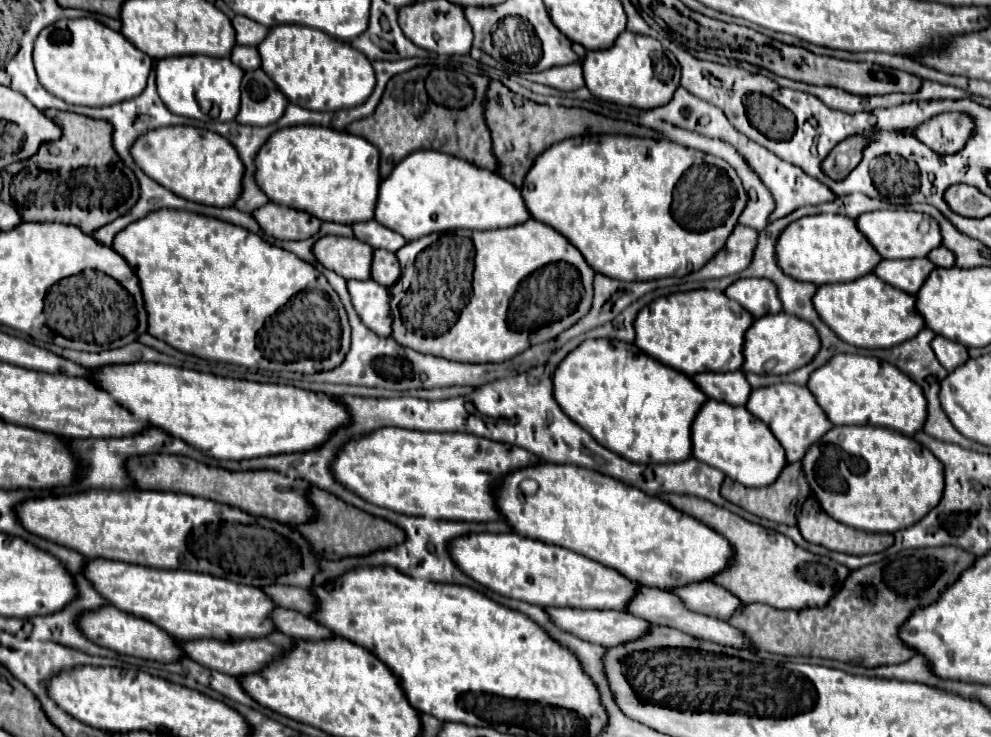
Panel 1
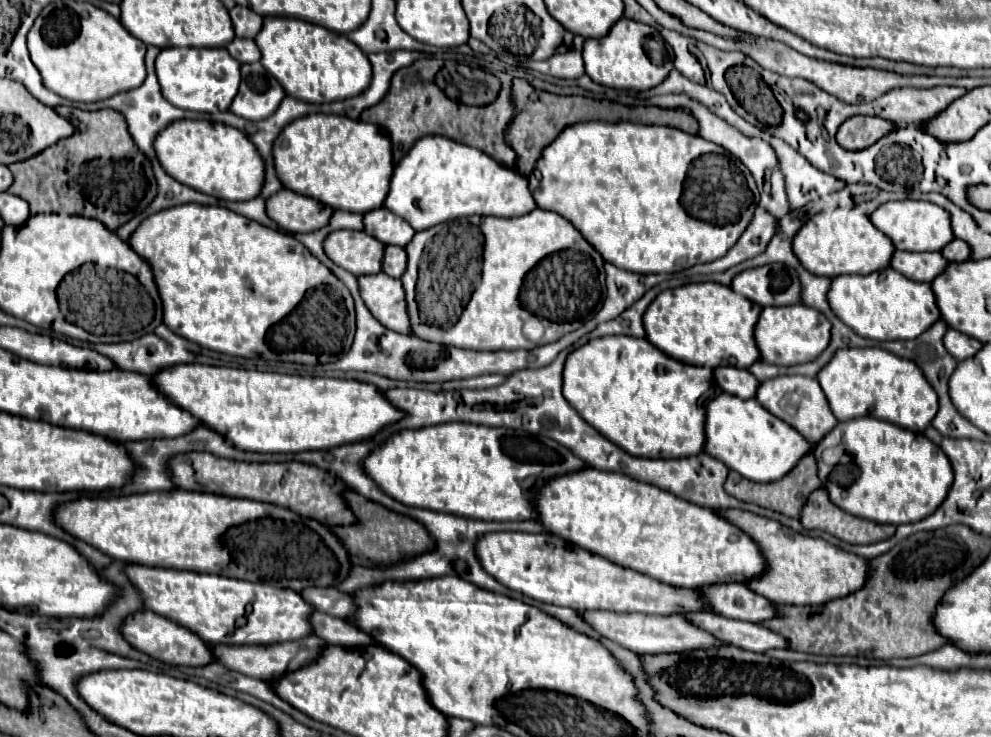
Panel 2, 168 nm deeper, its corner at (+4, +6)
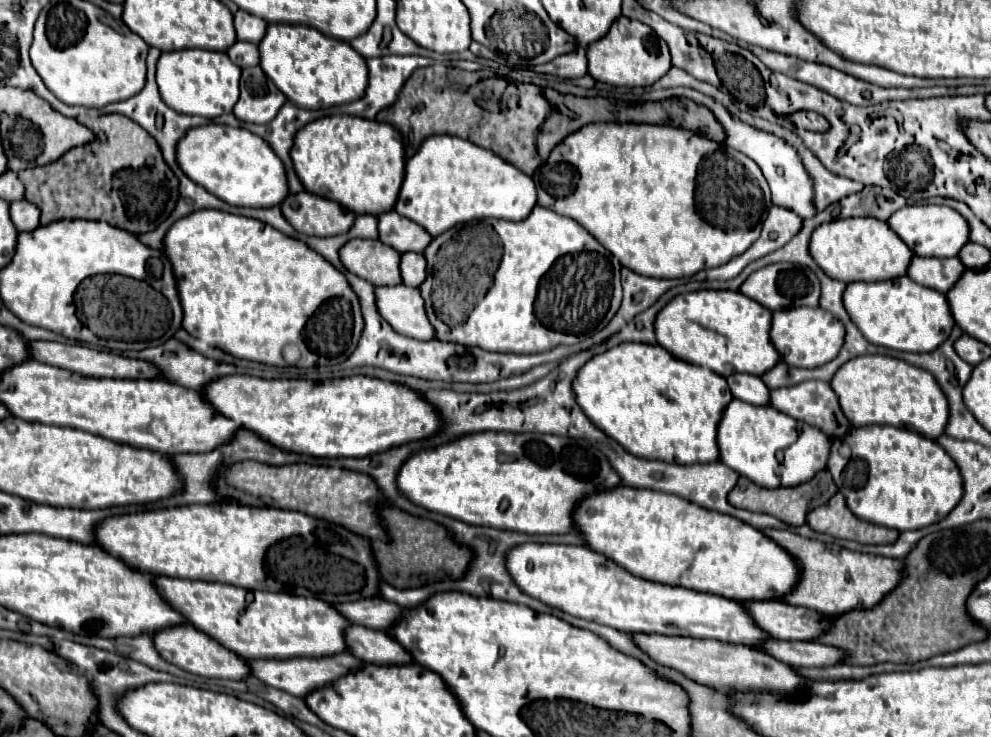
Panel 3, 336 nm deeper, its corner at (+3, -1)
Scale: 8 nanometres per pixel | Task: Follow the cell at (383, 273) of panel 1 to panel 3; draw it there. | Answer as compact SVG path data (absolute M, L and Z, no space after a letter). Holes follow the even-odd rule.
M405 252L401 256L401 276L407 286L421 286L427 274L427 260L419 252Z

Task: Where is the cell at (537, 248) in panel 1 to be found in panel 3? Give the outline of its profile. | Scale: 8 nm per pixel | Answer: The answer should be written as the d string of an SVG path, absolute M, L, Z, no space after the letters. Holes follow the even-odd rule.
M537 206L527 220L521 222L495 220L493 228L503 240L505 248L505 256L501 258L501 268L497 270L493 288L489 288L485 300L477 304L473 316L469 316L469 320L465 320L461 328L453 328L453 332L449 332L449 342L473 344L477 348L485 348L491 352L495 350L495 352L537 354L537 352L547 352L549 348L555 348L559 344L565 346L577 344L591 332L605 328L607 322L615 316L623 296L621 264L575 220Z

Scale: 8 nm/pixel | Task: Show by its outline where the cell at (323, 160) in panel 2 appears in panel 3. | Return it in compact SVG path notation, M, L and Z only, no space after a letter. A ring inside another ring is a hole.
M349 114L319 118L301 128L291 158L309 192L335 200L357 214L379 216L393 210L405 174L401 132L387 122L365 120Z

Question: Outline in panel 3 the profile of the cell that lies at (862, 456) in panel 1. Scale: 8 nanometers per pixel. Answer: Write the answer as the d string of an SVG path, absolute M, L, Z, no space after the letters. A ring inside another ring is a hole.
M870 425L853 428L841 442L849 444L851 458L845 464L845 460L841 462L835 454L829 470L833 472L835 484L845 496L849 510L861 520L899 532L919 530L943 520L963 496L963 478L953 458L949 458L935 440L923 438L917 432L895 426Z

